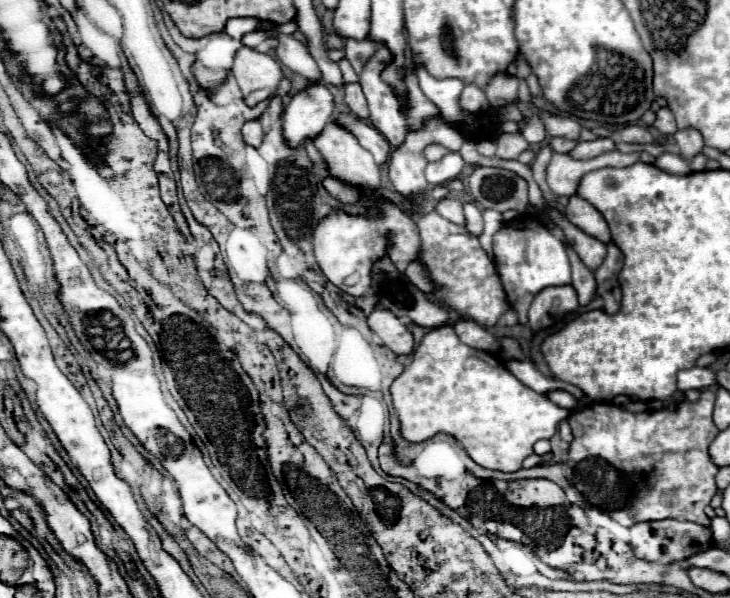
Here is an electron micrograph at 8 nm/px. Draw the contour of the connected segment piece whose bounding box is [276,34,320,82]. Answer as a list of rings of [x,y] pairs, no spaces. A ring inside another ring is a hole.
[[[278,34],[278,40],[280,40],[280,44],[276,48],[278,60],[284,66],[288,66],[292,72],[298,72],[304,78],[318,82],[320,70],[316,68],[316,60],[310,56],[308,48],[302,42],[298,42],[296,38],[286,36],[286,34]]]

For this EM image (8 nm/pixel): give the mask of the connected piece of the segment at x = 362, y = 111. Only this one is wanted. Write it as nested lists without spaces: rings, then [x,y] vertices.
[[[346,84],[344,90],[346,90],[346,96],[344,96],[346,106],[348,106],[358,118],[366,120],[366,118],[368,118],[368,106],[366,106],[366,98],[364,98],[364,94],[362,94],[360,84]]]

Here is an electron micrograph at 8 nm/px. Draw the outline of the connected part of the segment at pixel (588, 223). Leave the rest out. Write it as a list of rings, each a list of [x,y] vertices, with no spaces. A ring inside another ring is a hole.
[[[570,196],[570,204],[566,206],[566,218],[576,224],[582,232],[588,232],[590,236],[596,236],[596,240],[604,240],[604,244],[610,242],[610,230],[602,214],[588,204],[580,196]]]

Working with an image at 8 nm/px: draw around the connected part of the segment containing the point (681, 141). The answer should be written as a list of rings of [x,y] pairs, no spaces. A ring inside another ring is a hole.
[[[688,128],[688,130],[678,130],[674,134],[674,140],[680,148],[680,156],[684,160],[692,160],[696,154],[702,152],[704,148],[704,140],[702,140],[702,134],[694,128]]]

